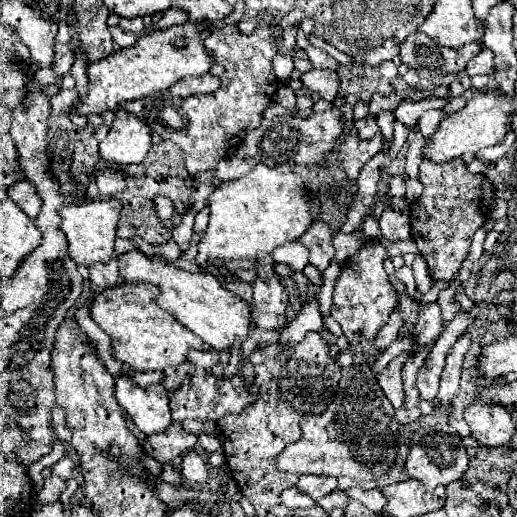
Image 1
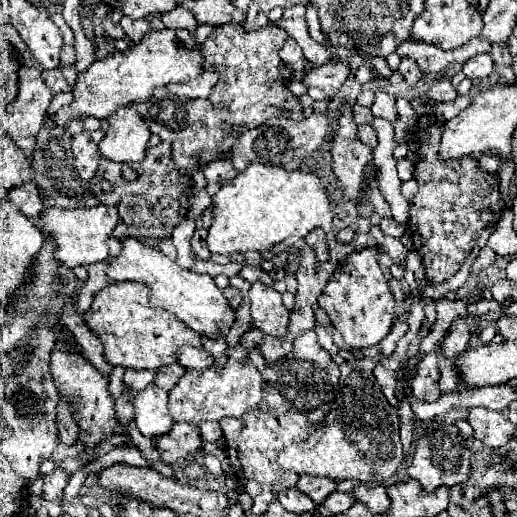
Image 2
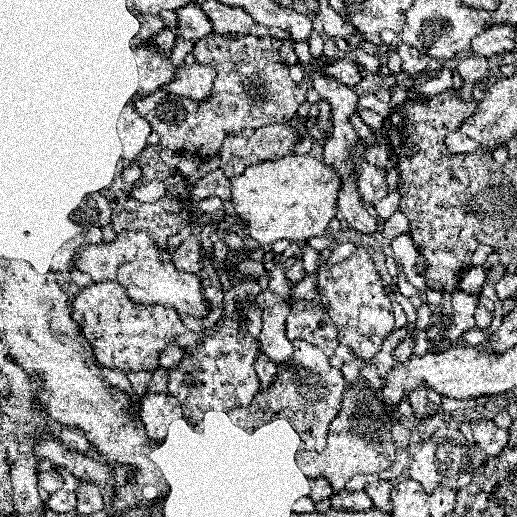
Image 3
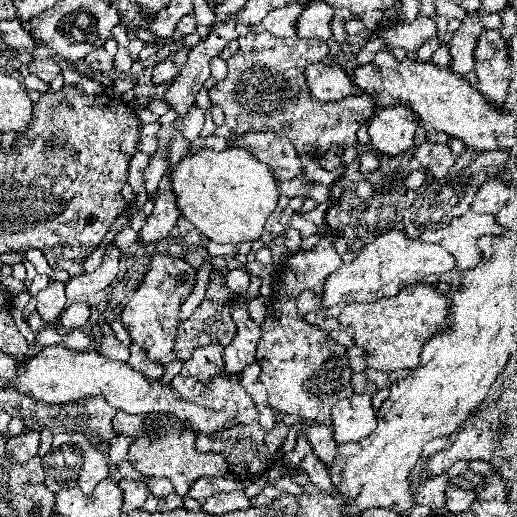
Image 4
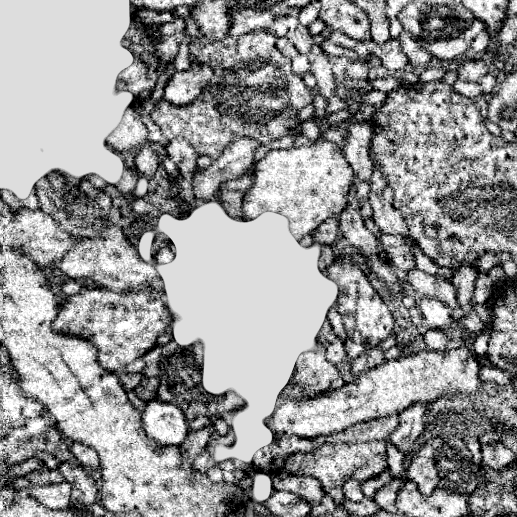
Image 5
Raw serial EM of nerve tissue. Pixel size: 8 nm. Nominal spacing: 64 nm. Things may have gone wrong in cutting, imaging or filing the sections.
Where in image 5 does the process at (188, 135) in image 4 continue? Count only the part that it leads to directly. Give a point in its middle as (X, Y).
(296, 189)

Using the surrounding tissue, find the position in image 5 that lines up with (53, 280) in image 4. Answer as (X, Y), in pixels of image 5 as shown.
(463, 280)

